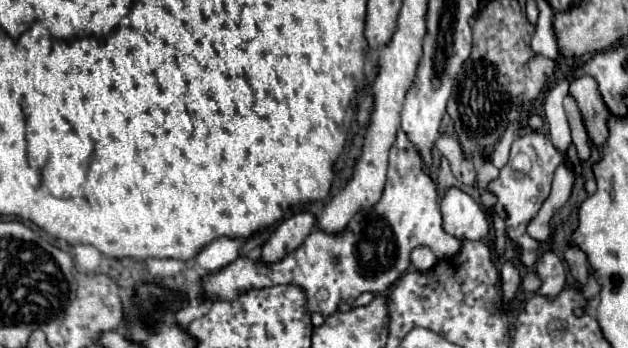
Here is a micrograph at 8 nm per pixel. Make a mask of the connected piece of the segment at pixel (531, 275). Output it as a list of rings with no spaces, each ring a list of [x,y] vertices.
[[[528,271],[528,273],[524,275],[524,279],[522,279],[522,289],[528,291],[528,293],[536,293],[538,287],[540,287],[540,279],[536,277],[534,271]]]

